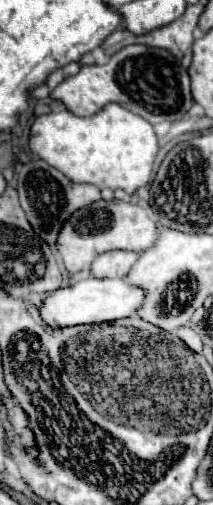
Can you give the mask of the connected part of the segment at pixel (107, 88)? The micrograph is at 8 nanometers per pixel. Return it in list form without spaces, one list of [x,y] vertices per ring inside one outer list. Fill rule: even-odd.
[[[145,45],[123,47],[105,65],[83,65],[77,75],[57,85],[51,97],[63,101],[75,115],[95,115],[105,105],[119,103],[153,125],[183,119],[195,103],[187,69],[167,51]]]

